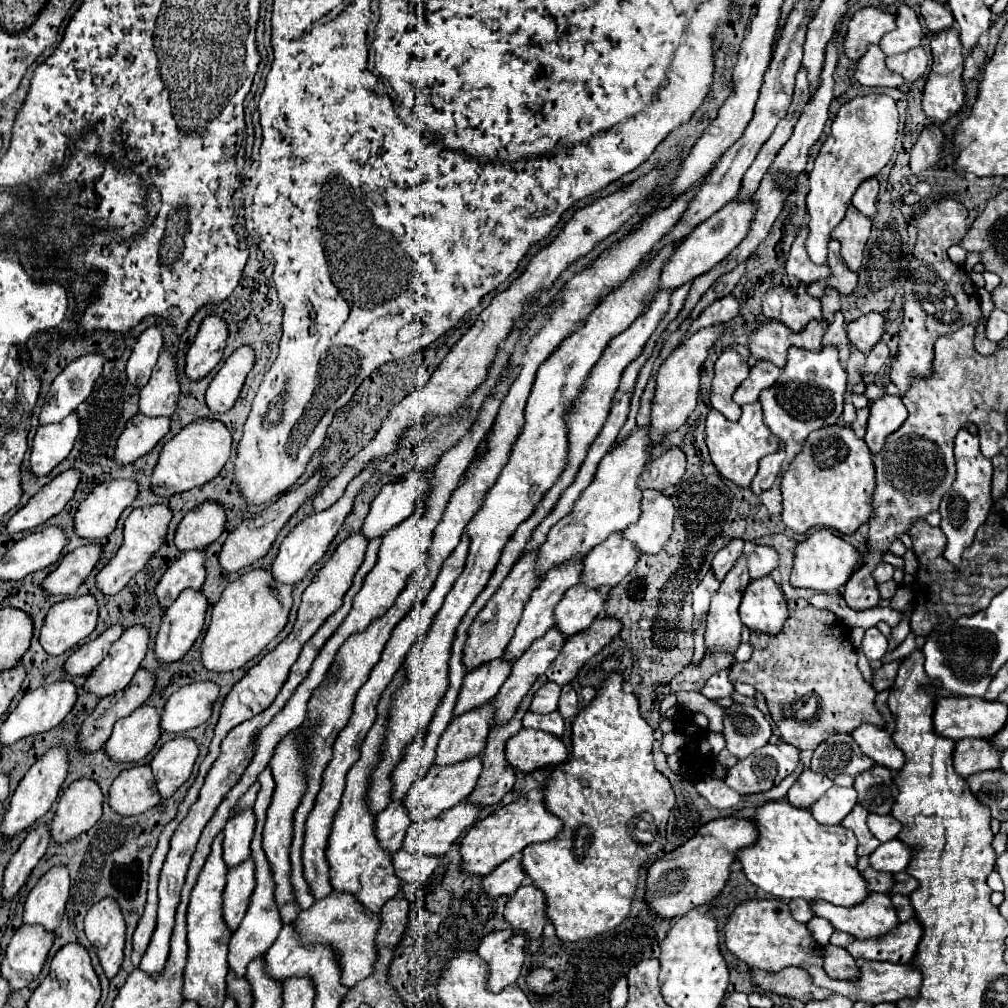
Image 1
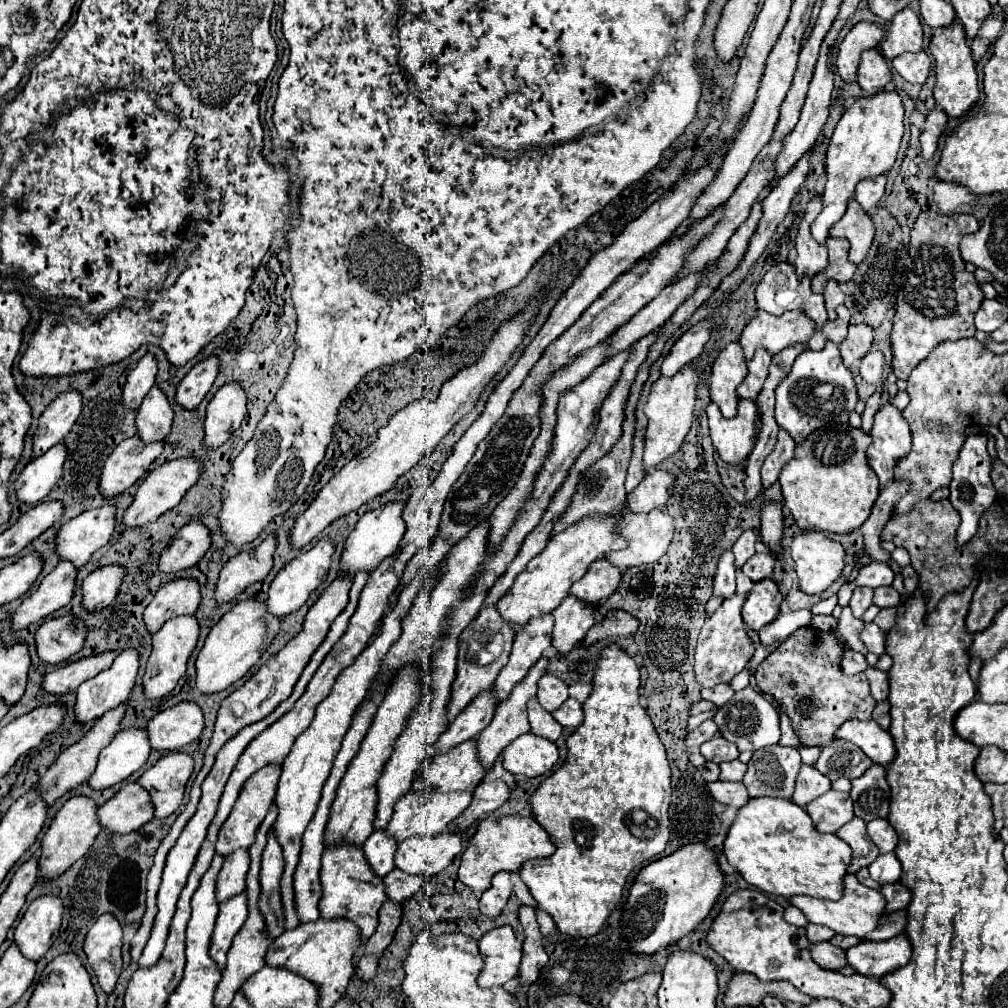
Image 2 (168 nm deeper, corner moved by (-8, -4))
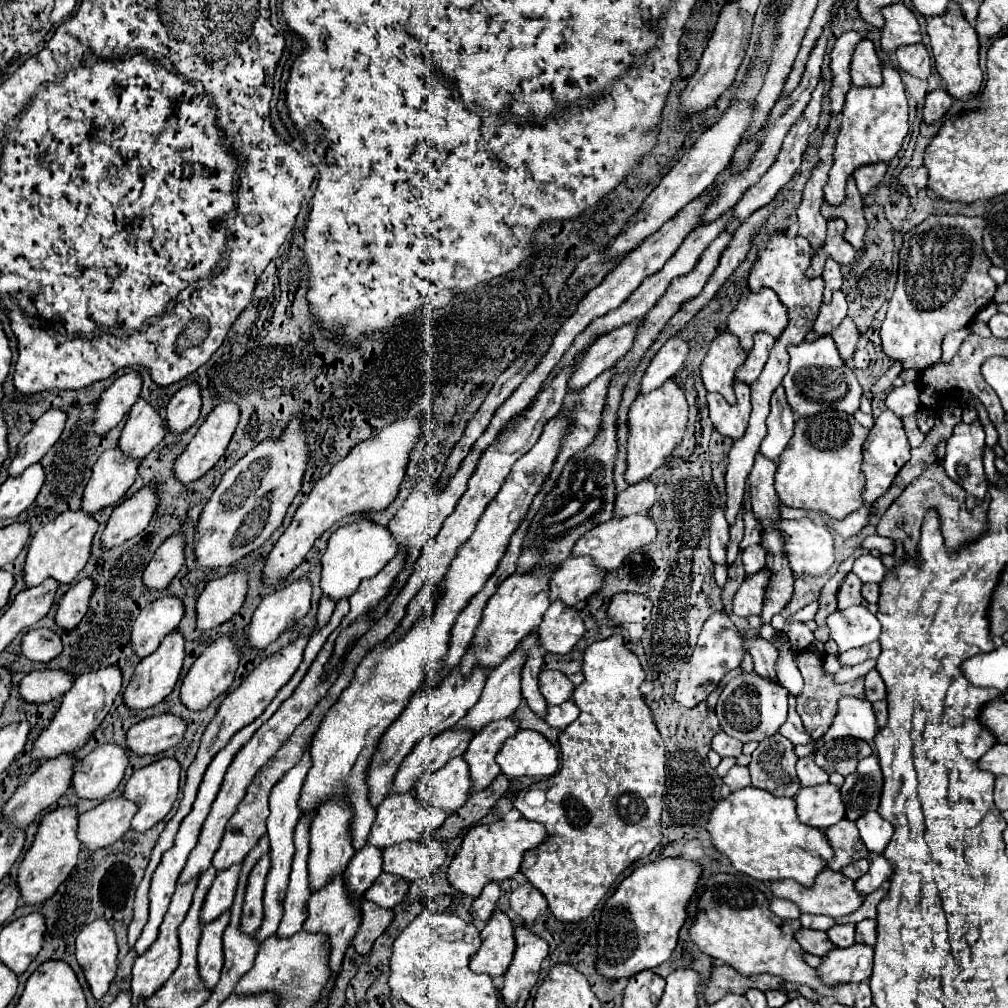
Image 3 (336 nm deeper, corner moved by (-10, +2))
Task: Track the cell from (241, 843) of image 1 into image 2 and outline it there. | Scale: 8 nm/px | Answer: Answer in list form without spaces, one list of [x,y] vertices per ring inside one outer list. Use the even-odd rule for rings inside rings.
[[[233,851],[227,855],[217,879],[217,899],[225,901],[245,889],[245,877],[249,871],[249,851]]]

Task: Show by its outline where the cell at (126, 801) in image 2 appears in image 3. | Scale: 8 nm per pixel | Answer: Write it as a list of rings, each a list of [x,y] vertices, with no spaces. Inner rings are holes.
[[[117,797],[107,799],[93,807],[91,811],[79,815],[77,837],[81,841],[81,847],[87,849],[89,853],[95,853],[103,847],[113,845],[131,829],[131,819],[135,813],[137,813],[135,803]]]

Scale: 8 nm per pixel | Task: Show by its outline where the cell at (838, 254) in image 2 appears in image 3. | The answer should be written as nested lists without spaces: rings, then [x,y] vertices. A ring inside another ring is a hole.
[[[841,219],[827,221],[827,239],[819,251],[823,257],[833,257],[841,265],[851,263],[855,259],[855,249],[845,241],[843,231],[845,231],[845,221]]]

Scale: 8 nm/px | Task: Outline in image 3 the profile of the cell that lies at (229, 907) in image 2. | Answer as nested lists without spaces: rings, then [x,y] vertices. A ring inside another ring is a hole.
[[[229,911],[217,917],[213,923],[203,927],[201,941],[199,941],[199,953],[197,953],[197,965],[199,965],[199,977],[207,991],[211,991],[217,981],[223,967],[223,931],[229,923]]]

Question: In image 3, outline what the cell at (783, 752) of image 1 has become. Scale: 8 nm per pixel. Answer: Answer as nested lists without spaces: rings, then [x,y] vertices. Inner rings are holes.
[[[781,733],[767,737],[753,751],[753,761],[749,763],[753,785],[775,797],[795,797],[801,789],[795,763],[797,755],[793,743],[789,743]]]

